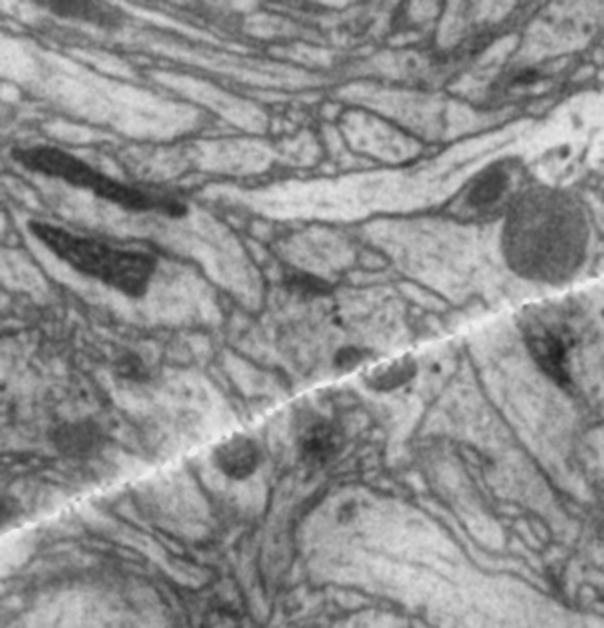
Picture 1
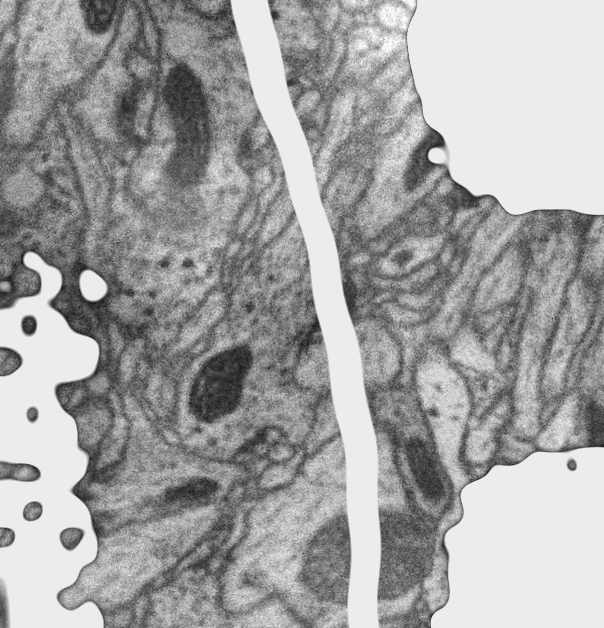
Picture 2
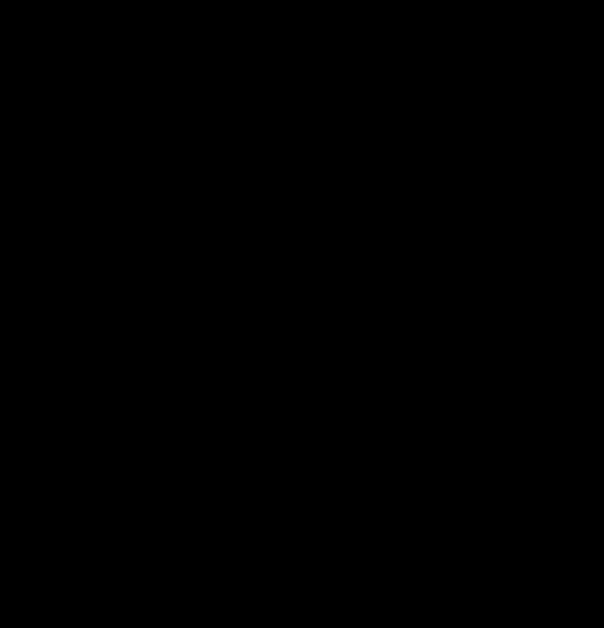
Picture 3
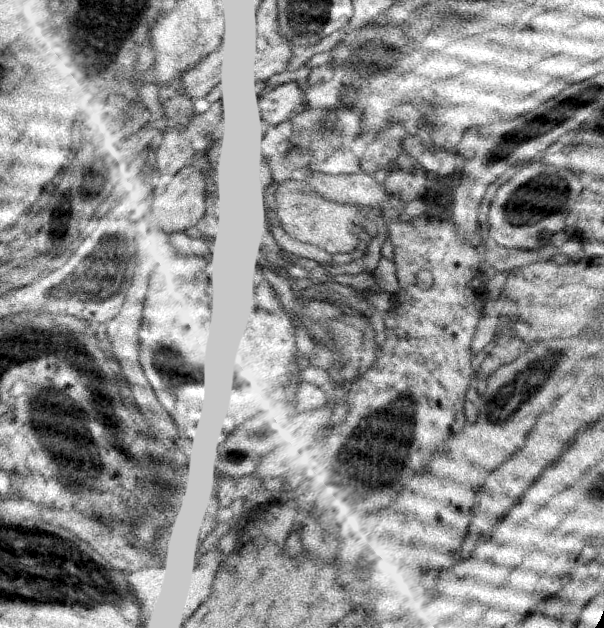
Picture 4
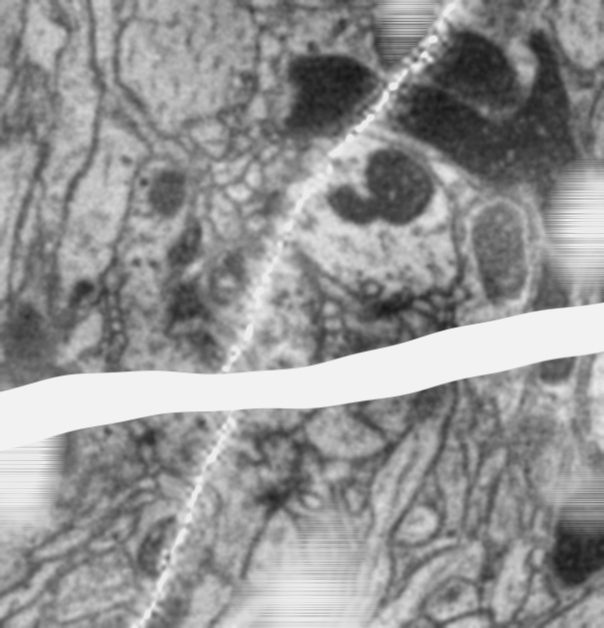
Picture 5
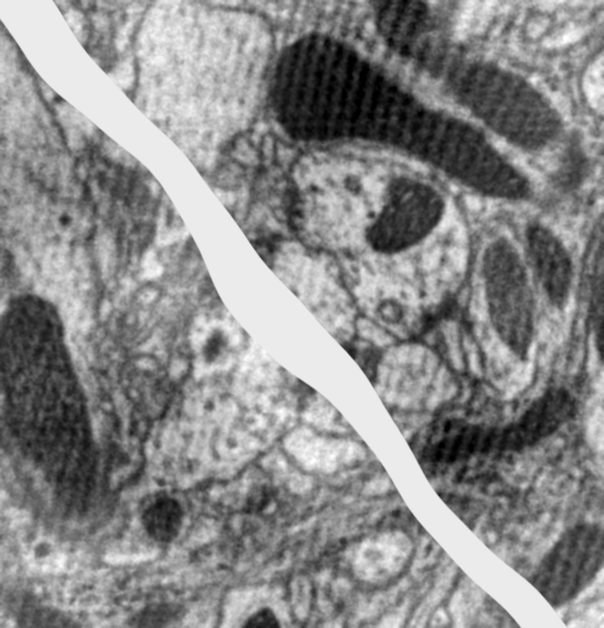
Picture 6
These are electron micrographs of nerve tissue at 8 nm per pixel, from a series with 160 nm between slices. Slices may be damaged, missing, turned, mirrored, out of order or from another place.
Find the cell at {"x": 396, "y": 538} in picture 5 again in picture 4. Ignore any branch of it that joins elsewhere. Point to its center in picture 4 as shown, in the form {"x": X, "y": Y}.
{"x": 281, "y": 102}

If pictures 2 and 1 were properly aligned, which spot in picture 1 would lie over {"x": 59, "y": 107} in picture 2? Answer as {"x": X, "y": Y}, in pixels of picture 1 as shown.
{"x": 110, "y": 556}

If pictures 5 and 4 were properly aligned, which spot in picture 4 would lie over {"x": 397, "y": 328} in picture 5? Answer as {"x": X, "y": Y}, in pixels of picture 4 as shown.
{"x": 206, "y": 213}

